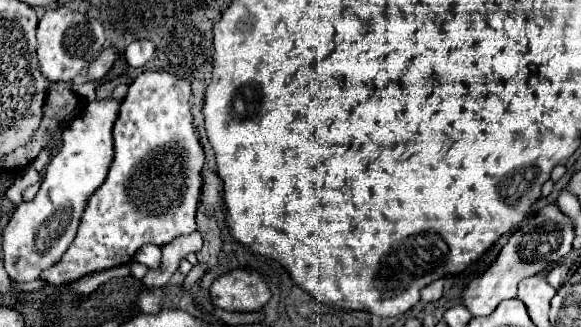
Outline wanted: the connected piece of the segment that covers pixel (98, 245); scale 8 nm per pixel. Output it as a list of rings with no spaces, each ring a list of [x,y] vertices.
[[[143,72],[133,80],[123,98],[119,118],[113,128],[115,158],[109,168],[107,180],[89,198],[83,218],[79,222],[77,238],[55,266],[43,270],[41,280],[51,286],[73,284],[83,276],[131,262],[135,252],[147,242],[165,246],[173,238],[197,230],[195,212],[201,196],[201,170],[205,164],[205,152],[193,126],[189,98],[191,82],[169,72]]]

